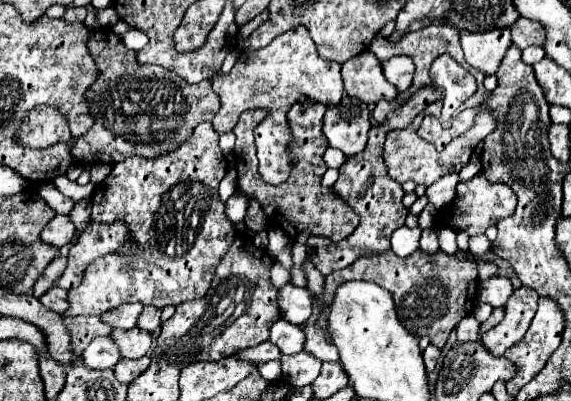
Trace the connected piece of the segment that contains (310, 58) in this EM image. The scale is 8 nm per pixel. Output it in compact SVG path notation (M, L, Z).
M294 27L278 35L270 45L258 51L242 51L228 75L218 73L212 77L212 87L220 97L220 111L212 119L212 125L218 133L232 131L238 123L240 113L248 109L266 111L266 117L256 127L256 147L260 161L260 177L270 185L284 183L294 169L294 159L290 151L292 135L286 121L290 105L302 99L314 99L318 103L324 103L326 107L334 107L344 95L340 65L326 61L318 55L306 27Z

